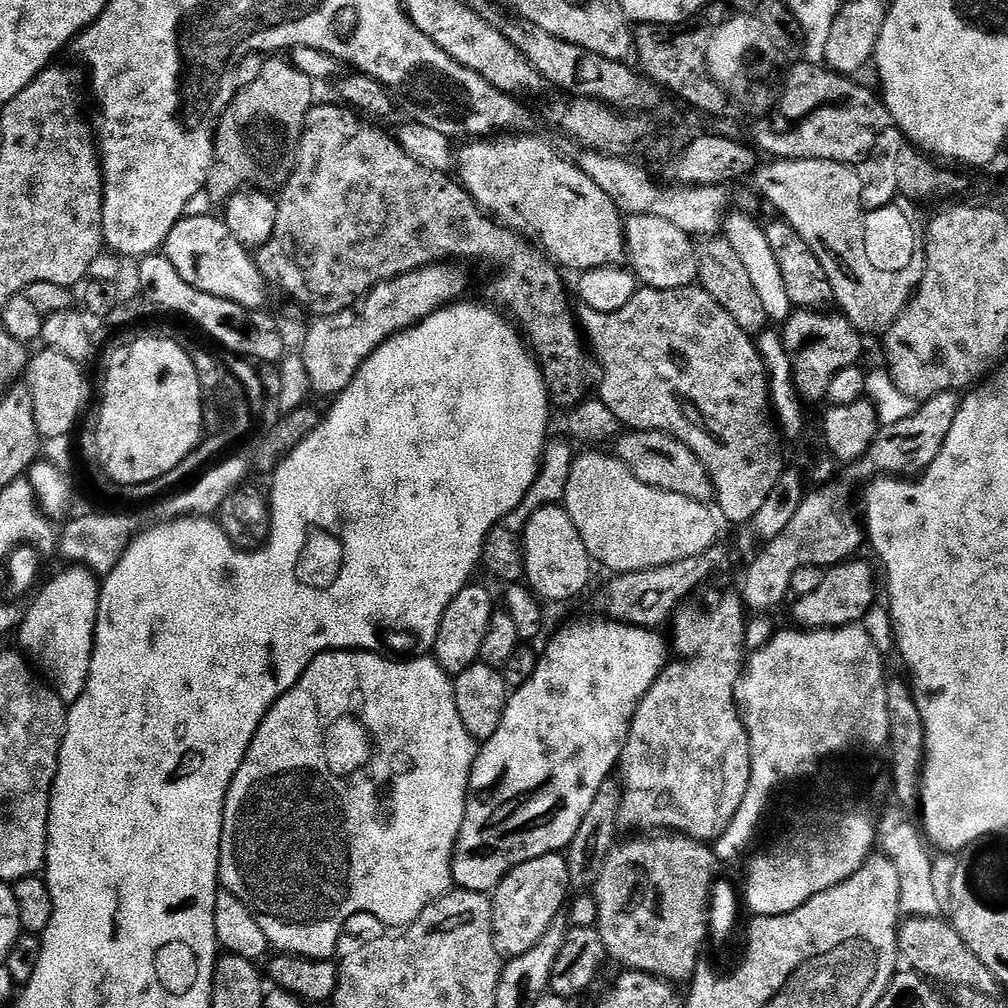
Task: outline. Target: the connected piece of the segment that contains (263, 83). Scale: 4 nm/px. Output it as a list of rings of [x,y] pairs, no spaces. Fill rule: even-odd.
[[[280,58],[265,59],[262,74],[258,74],[258,79],[254,82],[239,89],[232,104],[220,119],[215,135],[216,156],[206,185],[207,195],[212,195],[216,200],[227,202],[237,192],[251,188],[265,193],[279,190],[296,169],[296,157],[300,155],[300,139],[304,137],[306,114],[314,107],[314,81],[311,76],[293,66],[291,59],[276,59]]]

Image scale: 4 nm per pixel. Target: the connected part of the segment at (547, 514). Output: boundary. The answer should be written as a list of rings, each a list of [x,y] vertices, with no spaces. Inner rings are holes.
[[[540,508],[528,520],[522,531],[524,546],[524,575],[532,592],[548,600],[572,600],[592,580],[594,561],[574,524],[568,509]]]

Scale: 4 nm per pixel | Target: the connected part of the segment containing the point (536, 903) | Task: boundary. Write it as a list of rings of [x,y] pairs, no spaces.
[[[551,852],[542,858],[534,858],[530,862],[522,862],[514,870],[510,870],[504,876],[501,884],[494,889],[492,902],[492,929],[496,935],[496,949],[505,957],[511,958],[526,954],[534,946],[538,946],[540,939],[550,930],[550,926],[565,911],[569,903],[570,881],[568,879],[567,855],[559,852]]]

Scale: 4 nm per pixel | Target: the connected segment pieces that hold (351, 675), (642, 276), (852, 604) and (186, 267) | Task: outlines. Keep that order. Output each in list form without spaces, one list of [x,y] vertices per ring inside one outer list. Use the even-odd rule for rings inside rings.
[[[321,651],[314,662],[310,662],[300,681],[269,710],[228,791],[224,826],[230,843],[220,865],[227,891],[239,896],[257,913],[269,912],[272,915],[263,917],[260,925],[273,949],[311,960],[332,960],[344,927],[363,912],[389,924],[392,930],[416,923],[426,906],[435,901],[432,894],[441,897],[453,887],[452,856],[456,853],[456,837],[460,835],[468,809],[468,783],[472,778],[477,751],[477,741],[462,724],[462,714],[458,712],[453,677],[435,658],[389,658],[375,652]]]
[[[648,214],[628,216],[624,226],[624,242],[627,263],[643,287],[674,290],[690,288],[697,283],[700,275],[697,245],[693,237],[678,230],[678,226],[671,222],[666,222],[666,218],[654,218]]]
[[[853,558],[842,564],[835,564],[827,569],[818,590],[799,597],[792,608],[792,616],[799,627],[804,630],[817,628],[846,628],[856,626],[872,608],[876,600],[876,576],[868,564],[863,564],[860,558]]]
[[[185,215],[183,220],[176,223],[162,249],[163,255],[174,262],[178,274],[182,274],[190,286],[206,294],[214,294],[214,298],[229,300],[244,308],[267,309],[270,285],[260,272],[253,253],[234,238],[219,215],[192,215]]]

